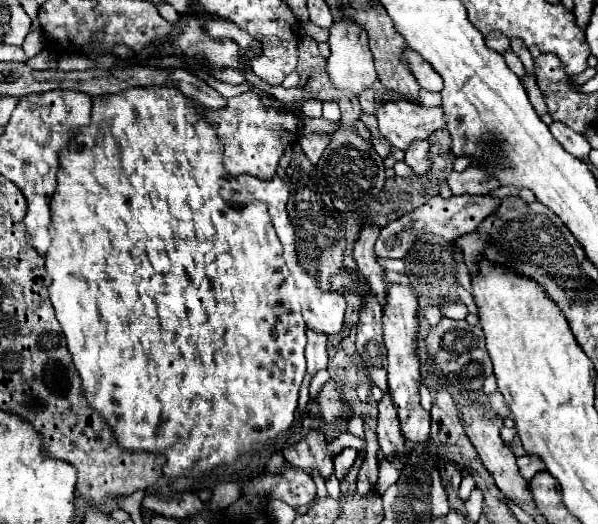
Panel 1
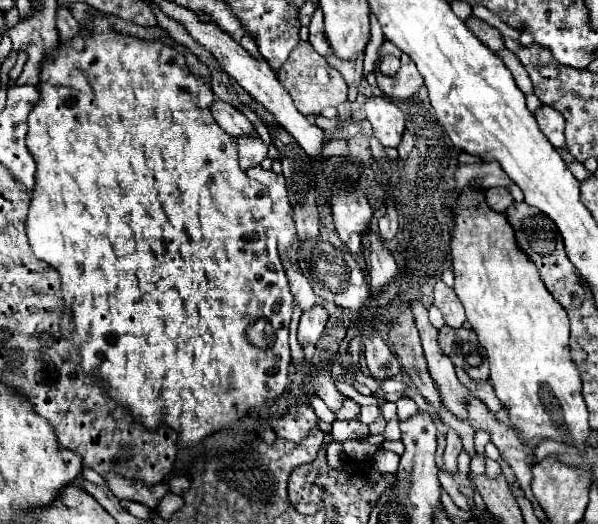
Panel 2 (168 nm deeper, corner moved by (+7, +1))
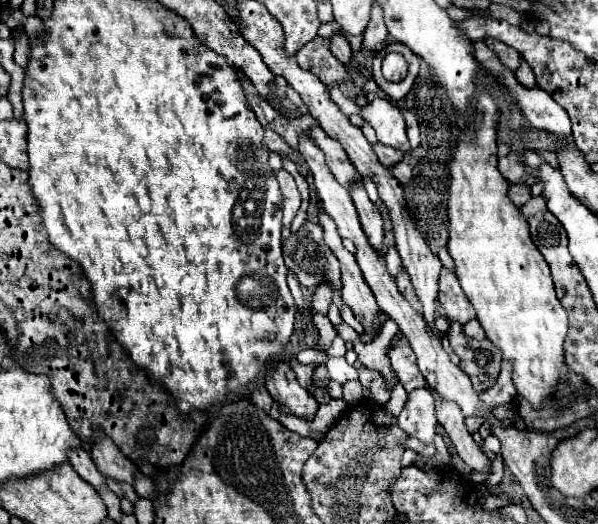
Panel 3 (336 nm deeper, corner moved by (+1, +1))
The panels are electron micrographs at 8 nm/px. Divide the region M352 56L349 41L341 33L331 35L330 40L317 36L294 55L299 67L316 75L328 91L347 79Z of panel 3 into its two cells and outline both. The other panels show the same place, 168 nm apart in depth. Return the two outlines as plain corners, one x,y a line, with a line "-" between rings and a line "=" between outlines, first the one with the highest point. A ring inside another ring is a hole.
335,33
335,35
331,35
329,40
329,46
331,50
331,54
335,56
335,58
340,61
346,67
353,63
353,53
352,49
349,46
349,41
341,35
341,33
=
317,36
310,40
294,57
299,67
316,75
328,91
339,87
349,76
349,67
331,54
329,39
326,37

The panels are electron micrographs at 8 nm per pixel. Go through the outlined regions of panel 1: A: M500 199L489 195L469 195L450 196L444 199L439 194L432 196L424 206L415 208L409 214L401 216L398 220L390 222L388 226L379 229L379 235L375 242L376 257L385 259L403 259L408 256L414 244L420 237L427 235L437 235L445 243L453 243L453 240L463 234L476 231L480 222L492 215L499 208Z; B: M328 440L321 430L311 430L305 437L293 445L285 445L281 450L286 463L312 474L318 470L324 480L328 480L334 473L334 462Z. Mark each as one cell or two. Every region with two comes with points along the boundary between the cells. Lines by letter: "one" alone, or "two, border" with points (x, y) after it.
A: one
B: one

